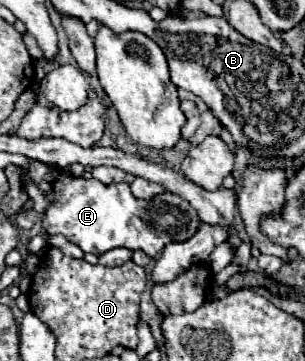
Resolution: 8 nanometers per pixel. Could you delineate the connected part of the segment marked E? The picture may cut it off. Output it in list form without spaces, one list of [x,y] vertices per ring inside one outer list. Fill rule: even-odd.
[[[32,160],[28,166],[28,182],[36,184],[48,200],[42,228],[48,234],[62,234],[84,252],[92,252],[96,256],[118,246],[144,250],[148,256],[156,256],[166,244],[186,240],[194,230],[198,230],[200,218],[196,210],[186,200],[170,192],[158,194],[150,200],[138,200],[126,182],[102,184],[94,178],[72,176],[60,168],[54,170],[54,166],[38,160]]]

